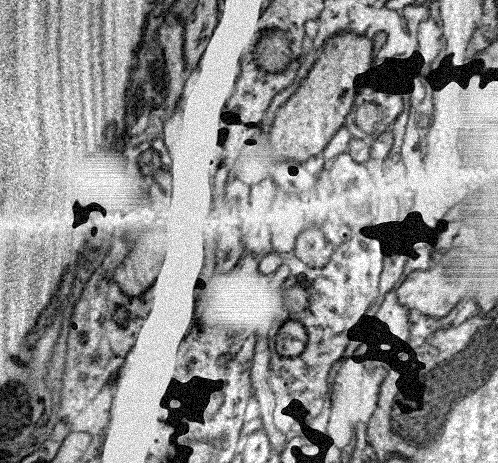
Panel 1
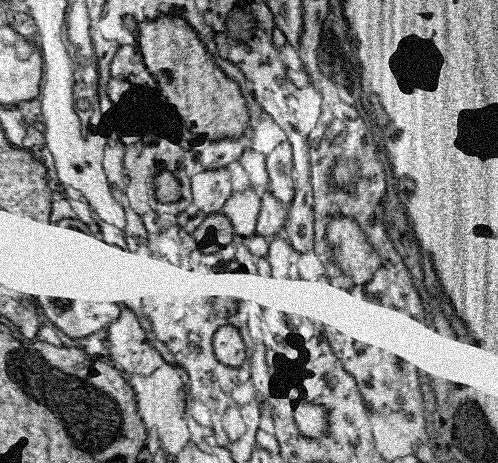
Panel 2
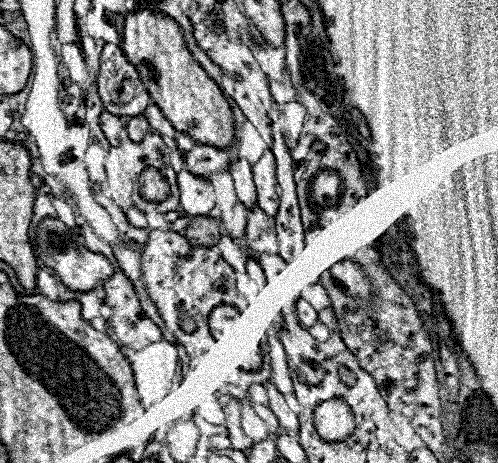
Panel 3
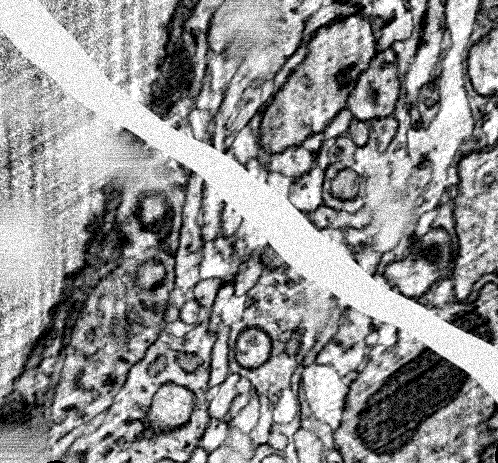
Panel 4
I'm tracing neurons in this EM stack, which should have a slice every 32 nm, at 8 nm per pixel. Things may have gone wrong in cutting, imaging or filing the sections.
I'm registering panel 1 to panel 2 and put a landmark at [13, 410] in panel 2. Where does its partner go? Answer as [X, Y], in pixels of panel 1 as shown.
[496, 400]

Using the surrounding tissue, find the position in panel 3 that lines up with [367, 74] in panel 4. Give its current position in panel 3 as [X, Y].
[130, 71]

